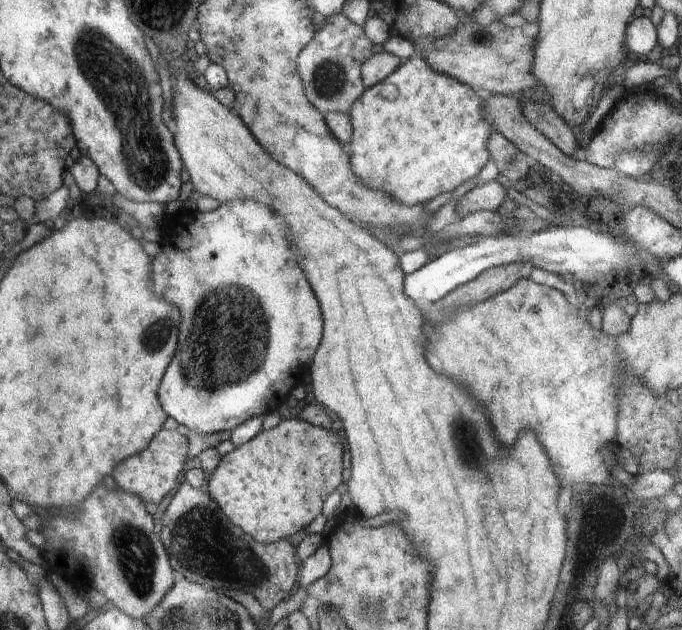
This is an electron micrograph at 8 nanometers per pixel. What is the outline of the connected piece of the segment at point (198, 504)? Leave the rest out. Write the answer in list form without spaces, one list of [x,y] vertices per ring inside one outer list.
[[[186,481],[180,484],[168,504],[158,524],[158,535],[167,551],[170,566],[186,580],[198,582],[206,590],[228,588],[248,592],[266,612],[271,613],[296,587],[300,565],[289,539],[272,544],[256,542],[234,526],[222,510],[218,510],[209,493],[190,486]]]

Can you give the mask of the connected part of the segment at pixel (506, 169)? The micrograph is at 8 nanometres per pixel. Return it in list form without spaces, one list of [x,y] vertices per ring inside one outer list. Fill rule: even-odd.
[[[492,131],[486,142],[486,148],[490,152],[492,162],[498,166],[500,175],[506,176],[512,182],[525,179],[531,164],[513,142],[504,138],[499,132]]]

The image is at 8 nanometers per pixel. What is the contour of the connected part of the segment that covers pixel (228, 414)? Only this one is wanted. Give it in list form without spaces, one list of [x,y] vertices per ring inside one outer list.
[[[236,200],[236,202],[226,202],[222,206],[218,206],[212,212],[202,212],[196,210],[185,210],[164,216],[166,220],[164,224],[158,224],[159,230],[174,230],[174,232],[166,232],[164,234],[164,242],[160,240],[158,244],[162,244],[160,254],[152,260],[154,272],[152,272],[152,280],[154,280],[154,290],[156,294],[160,294],[162,298],[170,300],[172,304],[178,306],[180,314],[182,314],[182,322],[180,322],[180,336],[178,336],[178,348],[176,354],[162,378],[162,384],[158,388],[158,396],[162,402],[162,408],[168,416],[174,418],[179,424],[184,424],[190,431],[196,431],[202,434],[214,434],[217,432],[231,431],[239,424],[246,422],[248,418],[261,416],[265,413],[272,413],[291,396],[292,390],[296,386],[304,383],[304,379],[309,377],[310,364],[306,362],[314,358],[314,352],[320,344],[322,338],[322,314],[320,314],[320,306],[316,296],[312,294],[312,288],[308,284],[308,280],[304,278],[304,274],[300,272],[300,268],[296,266],[296,260],[292,256],[292,244],[288,242],[288,234],[286,234],[286,226],[284,226],[284,218],[272,214],[266,206],[260,206],[252,200]]]

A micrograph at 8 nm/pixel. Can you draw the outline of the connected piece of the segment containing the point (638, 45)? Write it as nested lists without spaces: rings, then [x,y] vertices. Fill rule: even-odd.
[[[634,16],[626,26],[626,46],[632,52],[655,56],[658,53],[658,34],[656,26],[646,16]]]

